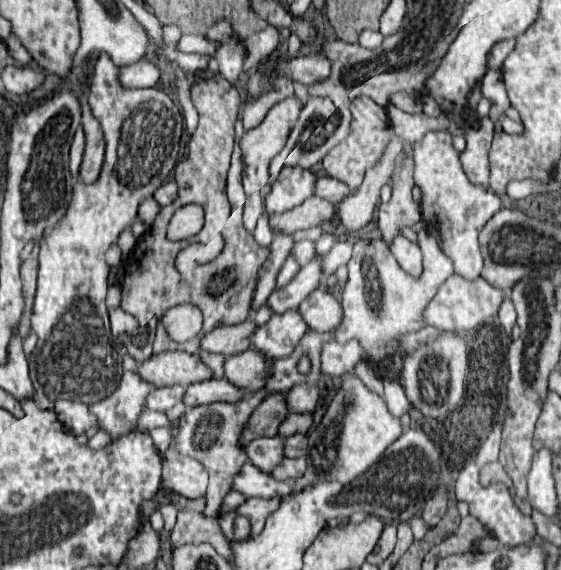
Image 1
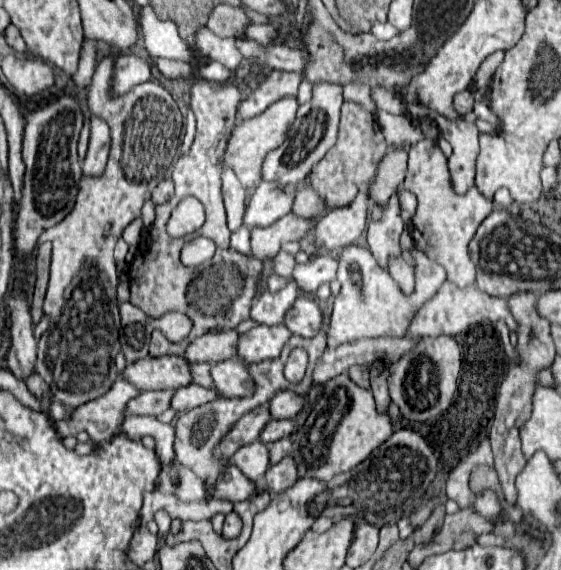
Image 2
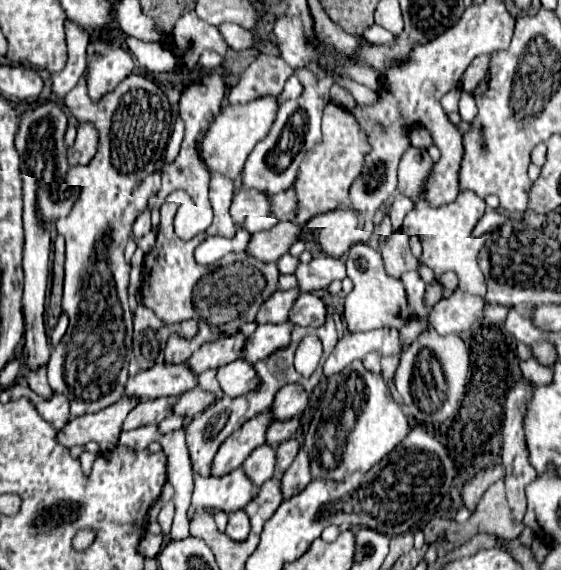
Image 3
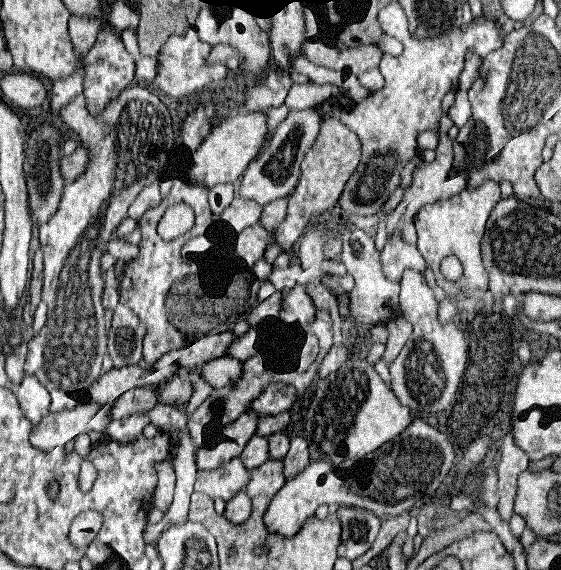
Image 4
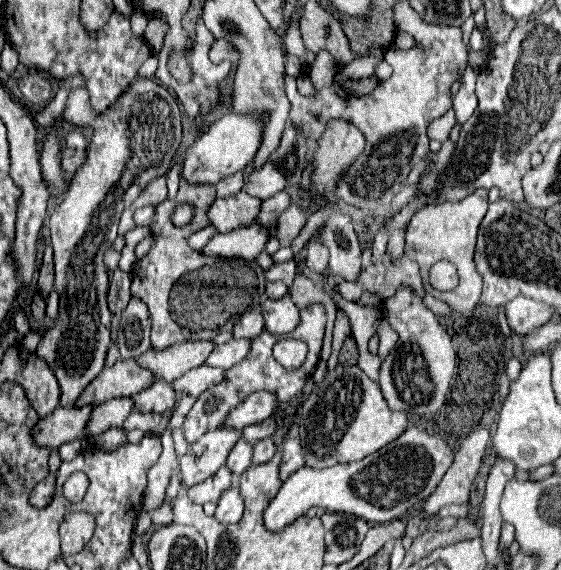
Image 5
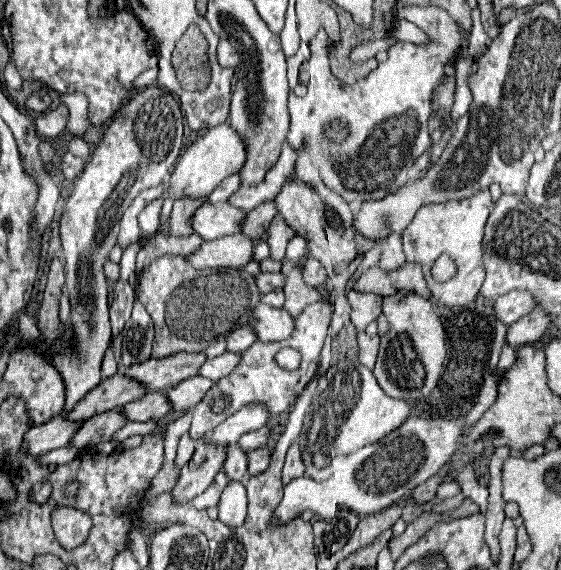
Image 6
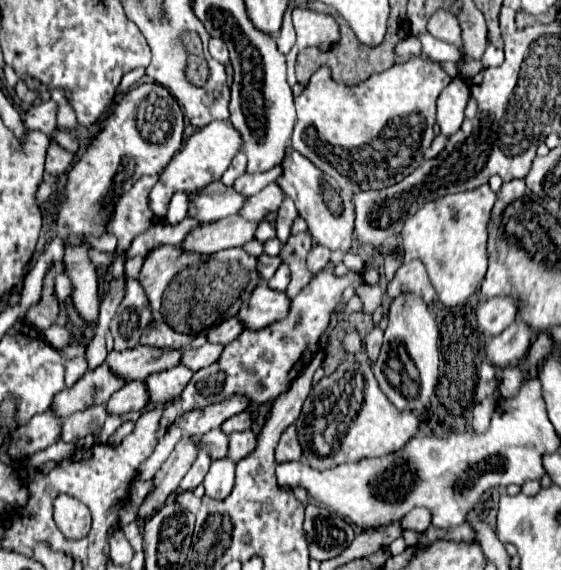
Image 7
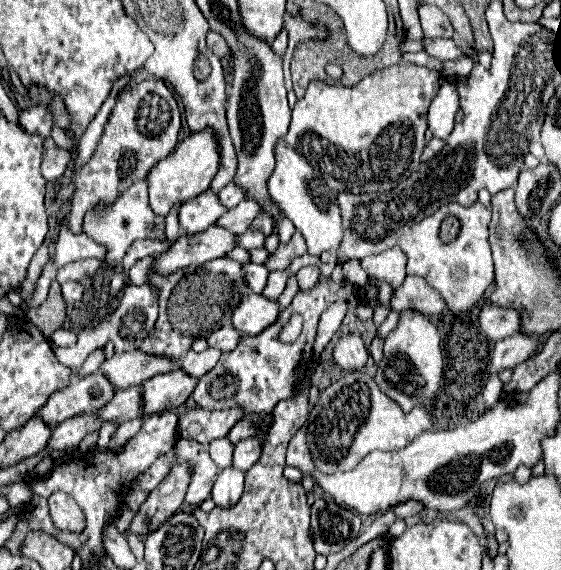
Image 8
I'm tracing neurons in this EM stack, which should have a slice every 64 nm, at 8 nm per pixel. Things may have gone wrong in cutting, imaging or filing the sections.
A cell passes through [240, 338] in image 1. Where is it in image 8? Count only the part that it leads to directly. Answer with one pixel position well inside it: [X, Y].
[124, 370]

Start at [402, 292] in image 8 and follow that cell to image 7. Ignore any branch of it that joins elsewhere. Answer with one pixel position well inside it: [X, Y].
[410, 277]

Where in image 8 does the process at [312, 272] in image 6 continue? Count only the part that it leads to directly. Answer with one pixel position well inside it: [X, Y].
[308, 276]

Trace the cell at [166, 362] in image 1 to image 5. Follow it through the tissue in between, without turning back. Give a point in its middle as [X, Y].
[126, 379]

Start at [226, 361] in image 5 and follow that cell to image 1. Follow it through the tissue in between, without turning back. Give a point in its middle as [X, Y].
[278, 338]

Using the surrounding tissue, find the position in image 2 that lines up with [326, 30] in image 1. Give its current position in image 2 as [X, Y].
[334, 19]

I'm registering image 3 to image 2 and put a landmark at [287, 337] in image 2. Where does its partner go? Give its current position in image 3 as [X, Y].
[299, 330]

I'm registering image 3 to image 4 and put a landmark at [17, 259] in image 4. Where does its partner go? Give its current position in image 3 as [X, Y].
[39, 249]

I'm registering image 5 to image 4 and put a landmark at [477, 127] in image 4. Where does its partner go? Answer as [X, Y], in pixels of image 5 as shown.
[486, 121]

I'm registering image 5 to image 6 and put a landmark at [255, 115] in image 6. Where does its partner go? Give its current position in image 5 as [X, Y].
[254, 109]

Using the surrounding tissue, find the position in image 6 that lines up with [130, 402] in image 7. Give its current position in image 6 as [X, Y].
[139, 413]

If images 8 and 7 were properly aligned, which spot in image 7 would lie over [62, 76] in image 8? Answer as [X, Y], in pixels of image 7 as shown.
[60, 79]

